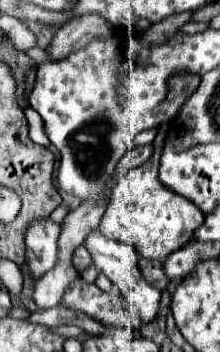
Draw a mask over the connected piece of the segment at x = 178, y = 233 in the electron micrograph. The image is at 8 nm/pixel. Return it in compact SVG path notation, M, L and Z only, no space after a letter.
M162 138L154 140L154 154L148 162L138 168L132 168L128 176L118 178L116 186L112 188L108 208L100 222L100 232L116 242L124 242L132 246L142 258L148 260L164 260L184 244L188 244L204 222L204 214L196 204L188 198L168 190L158 180L158 164L162 154Z

